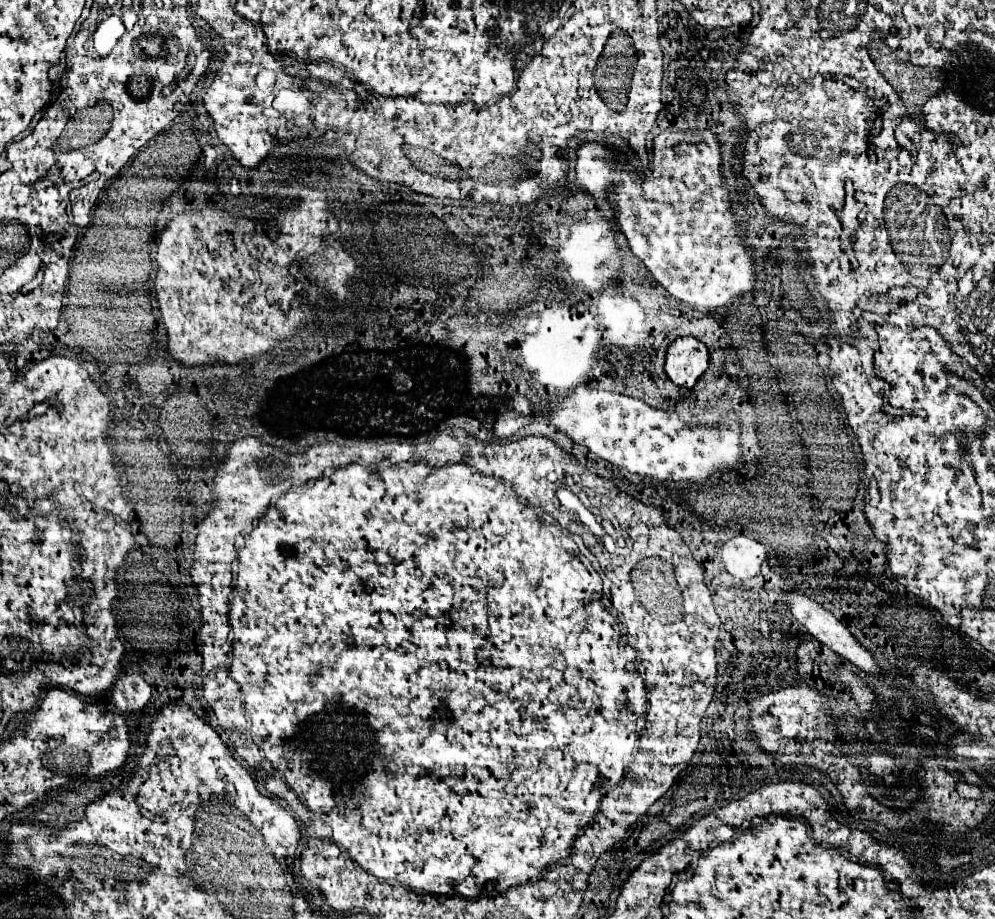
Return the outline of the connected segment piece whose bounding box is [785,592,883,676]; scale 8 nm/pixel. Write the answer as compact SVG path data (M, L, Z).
M789 592L787 598L785 598L785 604L787 604L787 608L791 610L791 614L795 616L795 620L801 622L813 638L817 638L821 644L829 646L833 652L837 652L839 656L843 656L845 660L849 660L849 662L855 664L857 668L869 672L871 676L881 676L879 672L883 672L883 670L877 666L875 658L867 652L867 648L865 648L863 644L859 644L857 638L853 638L853 634L849 632L849 628L843 626L843 624L841 624L829 610L825 610L821 604L817 604L813 598L803 596L803 594L797 594L797 592Z

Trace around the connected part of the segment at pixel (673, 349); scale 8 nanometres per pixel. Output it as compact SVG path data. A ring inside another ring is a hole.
M693 336L677 338L667 348L665 374L673 384L691 390L697 378L707 370L707 364L709 352L703 342Z

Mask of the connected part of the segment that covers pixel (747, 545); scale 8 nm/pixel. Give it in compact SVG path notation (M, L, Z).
M739 534L731 540L725 542L723 552L721 552L721 562L725 570L737 578L737 580L747 580L759 574L761 564L765 560L765 548L757 540Z

